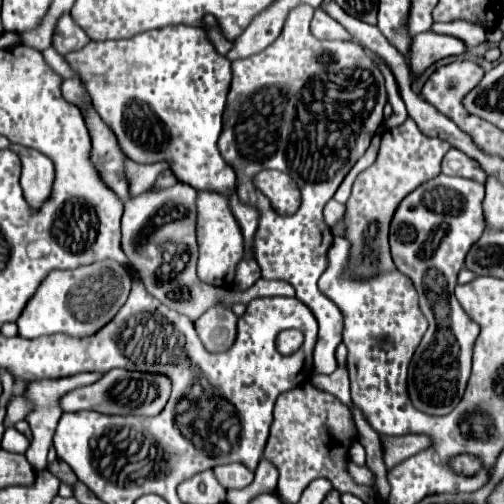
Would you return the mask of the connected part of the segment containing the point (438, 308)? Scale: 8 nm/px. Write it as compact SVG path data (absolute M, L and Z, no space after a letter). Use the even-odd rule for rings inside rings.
M440 174L410 192L394 212L390 224L390 250L396 268L406 274L420 296L420 310L430 322L408 370L408 394L424 414L450 414L466 390L472 366L472 348L480 326L470 320L454 296L456 276L468 250L486 230L482 212L484 186L480 182Z

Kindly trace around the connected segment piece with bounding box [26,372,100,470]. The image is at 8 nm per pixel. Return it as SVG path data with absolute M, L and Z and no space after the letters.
M82 372L82 374L74 374L74 376L66 376L66 378L54 378L54 380L48 378L48 380L30 382L30 398L34 398L34 410L30 413L30 418L26 418L26 422L30 422L30 428L32 428L32 444L26 450L26 458L34 466L34 470L46 468L46 456L48 456L48 450L50 450L50 444L52 444L52 436L54 436L63 413L59 406L60 396L74 390L74 388L94 384L98 378L100 378L98 372Z

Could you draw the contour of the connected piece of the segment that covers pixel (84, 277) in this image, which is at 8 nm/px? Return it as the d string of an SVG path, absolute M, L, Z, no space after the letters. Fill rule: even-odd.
M114 260L94 262L76 270L54 270L48 274L48 278L42 282L34 298L26 304L24 312L16 320L18 334L30 340L50 334L68 334L74 338L94 336L124 306L130 284L130 272L124 266L118 268Z

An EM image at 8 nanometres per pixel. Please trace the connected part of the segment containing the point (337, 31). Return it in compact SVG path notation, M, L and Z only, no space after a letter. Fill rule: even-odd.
M316 8L316 12L314 12L312 32L320 40L350 40L350 34L346 32L346 28L342 24L334 22L334 18L330 18L322 8Z

